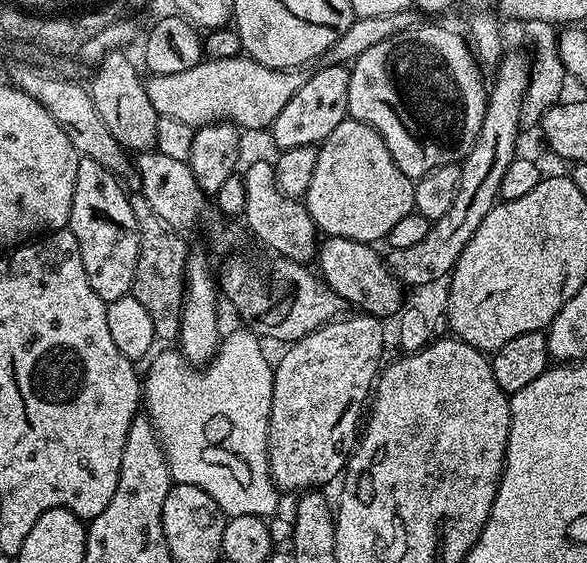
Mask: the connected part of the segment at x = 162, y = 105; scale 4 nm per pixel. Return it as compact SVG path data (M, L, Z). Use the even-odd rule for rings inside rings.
M245 54L226 55L223 59L203 58L202 62L192 65L192 69L184 69L184 73L168 73L167 75L151 74L145 80L146 92L148 93L148 101L152 101L152 109L156 109L156 113L160 117L172 117L176 121L184 121L184 125L195 129L206 127L210 123L233 123L239 129L248 130L264 130L268 129L276 121L276 117L280 117L280 112L284 110L284 105L288 105L288 101L292 101L292 97L296 97L296 93L300 93L300 85L304 85L304 81L308 81L311 72L306 69L293 67L285 71L284 69L272 69L268 65L260 65L260 61L247 57Z

